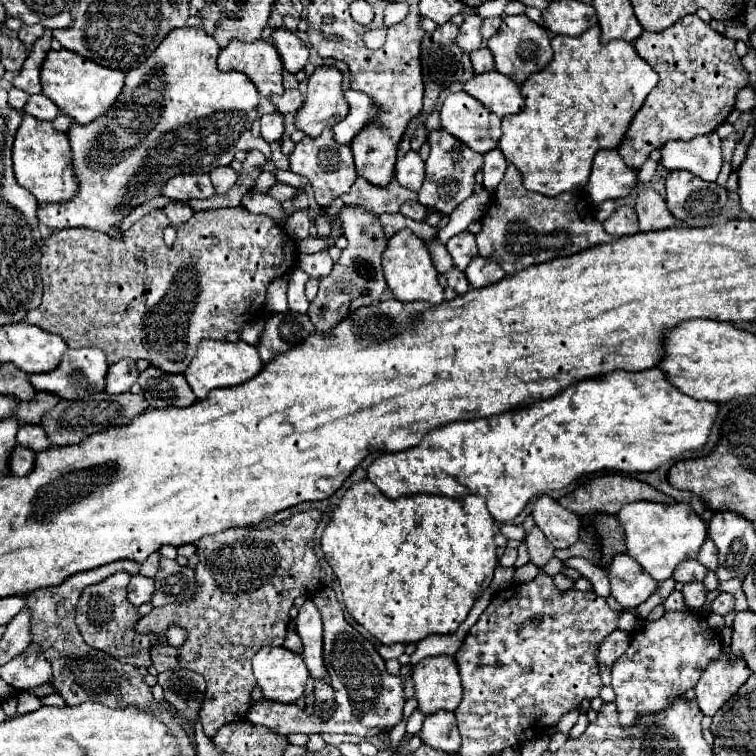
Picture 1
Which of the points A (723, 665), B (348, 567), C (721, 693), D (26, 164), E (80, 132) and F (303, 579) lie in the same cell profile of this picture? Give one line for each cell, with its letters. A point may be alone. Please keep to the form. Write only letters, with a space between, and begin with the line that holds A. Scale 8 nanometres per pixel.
A C
B
D
E
F

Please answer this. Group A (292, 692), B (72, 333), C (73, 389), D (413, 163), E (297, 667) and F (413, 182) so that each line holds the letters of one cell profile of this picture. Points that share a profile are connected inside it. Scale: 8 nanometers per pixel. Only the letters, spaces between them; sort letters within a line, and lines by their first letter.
A E
B
C
D F

